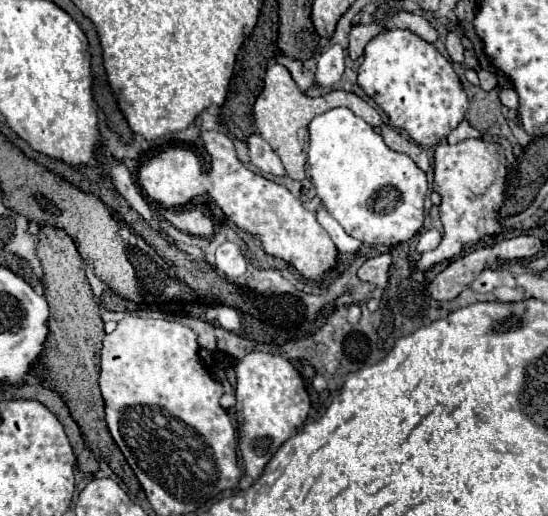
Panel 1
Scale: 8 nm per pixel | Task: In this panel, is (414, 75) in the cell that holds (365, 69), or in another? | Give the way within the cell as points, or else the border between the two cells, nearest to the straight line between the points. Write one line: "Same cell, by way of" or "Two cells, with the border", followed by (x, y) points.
Same cell, by way of (419, 70)

